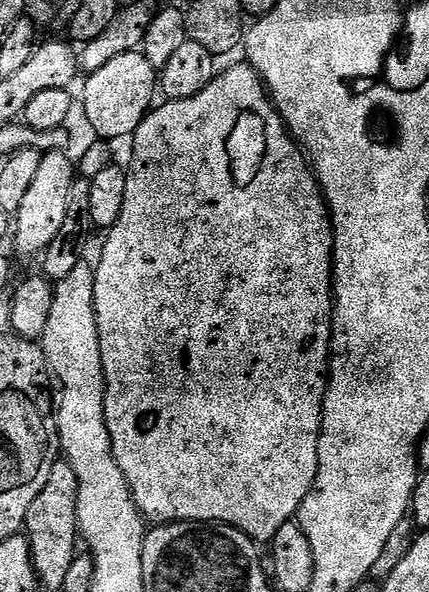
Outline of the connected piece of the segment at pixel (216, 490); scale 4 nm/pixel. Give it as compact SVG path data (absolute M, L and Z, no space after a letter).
M242 64L242 65L243 65L243 66L231 66L231 67L229 67L229 68L228 68L228 70L227 70L227 71L225 71L225 72L224 72L224 74L223 74L223 71L222 71L222 72L219 72L219 73L216 73L216 75L215 75L215 78L214 78L214 79L213 79L213 80L212 80L212 81L211 81L211 83L210 83L210 84L209 84L209 88L205 88L205 89L204 89L204 90L202 90L202 91L201 91L201 92L197 92L197 96L193 96L193 97L192 97L192 98L190 98L190 99L189 99L189 100L177 100L177 101L176 101L176 102L168 102L168 101L164 101L164 102L163 102L163 103L162 103L162 105L163 105L163 106L159 106L159 105L156 105L156 106L155 106L155 107L154 107L154 109L152 109L152 110L151 110L151 111L150 111L150 113L148 113L148 115L147 115L147 117L146 117L146 118L144 118L144 119L143 119L143 123L142 123L142 124L140 124L140 125L139 125L139 126L138 126L138 127L137 127L137 128L136 128L136 129L135 129L135 132L134 132L134 135L133 135L133 143L134 143L134 142L135 142L135 147L133 147L133 148L132 148L132 150L131 150L131 166L130 166L130 165L129 165L129 169L128 169L128 170L127 170L127 183L126 183L126 184L125 184L125 204L124 204L124 205L123 205L123 207L122 207L122 208L121 208L121 216L120 216L120 217L119 217L119 219L118 219L118 220L117 220L117 224L116 224L116 225L115 225L115 226L113 226L113 227L111 227L111 229L110 229L110 230L108 230L108 231L106 231L106 234L105 234L105 238L107 238L107 243L105 243L105 244L104 244L104 246L103 246L103 255L101 255L101 256L100 256L100 258L99 258L99 263L97 263L97 264L96 264L96 266L95 266L95 267L93 267L93 273L94 273L94 276L95 276L95 315L96 315L96 316L97 316L97 332L98 332L98 333L99 333L99 343L100 343L100 344L101 344L101 364L102 364L102 365L103 365L103 379L104 379L104 380L105 380L105 424L106 424L106 425L107 425L107 427L108 427L108 428L109 428L109 440L110 440L110 441L111 441L111 447L112 447L112 448L113 448L113 456L114 456L114 457L115 457L115 459L116 459L116 460L117 460L117 464L118 464L118 465L119 465L119 467L120 467L120 468L121 468L121 472L122 472L122 473L123 473L123 475L124 475L124 476L125 476L125 480L126 480L126 481L127 481L127 483L128 483L128 484L129 484L129 488L130 488L130 489L131 489L131 495L132 495L132 496L133 496L133 500L134 500L134 501L135 501L135 503L136 503L136 504L137 504L137 508L138 508L138 509L139 509L139 512L140 512L140 514L142 514L142 515L143 515L143 517L144 517L144 519L146 519L146 521L147 521L147 522L148 522L148 523L151 523L151 524L166 524L166 523L168 523L168 522L209 522L209 523L212 523L212 524L222 524L222 525L225 525L225 526L232 526L232 527L233 527L233 528L237 528L237 529L238 529L238 530L240 530L240 531L241 531L241 532L245 532L245 533L246 533L246 534L247 534L247 535L249 535L249 537L250 537L250 538L251 538L251 541L252 541L252 542L254 542L254 543L256 543L256 544L269 544L269 543L271 543L271 541L273 541L273 540L274 540L274 539L275 539L275 537L276 537L276 536L277 536L277 532L281 532L281 528L285 528L285 524L286 524L286 523L287 523L287 522L289 522L289 521L292 521L292 519L294 519L294 518L295 518L295 517L296 517L296 515L298 515L298 513L299 513L299 509L300 509L300 508L301 508L301 504L302 504L302 503L303 503L303 501L304 501L304 500L305 500L305 496L309 496L309 492L310 492L310 491L311 491L311 489L312 489L312 488L313 488L313 484L314 484L314 483L315 483L315 477L316 477L316 476L317 476L317 468L318 468L318 467L319 467L319 429L320 429L320 428L321 428L321 424L322 424L322 423L323 423L323 401L324 401L324 400L325 400L325 396L326 396L326 395L327 395L327 379L328 379L328 377L329 377L329 367L330 367L330 364L331 364L331 313L332 313L332 312L333 312L333 308L334 308L334 307L335 307L335 300L334 300L334 297L333 297L333 279L332 279L332 276L331 276L331 268L332 268L332 265L333 265L333 259L334 259L334 257L335 257L335 227L334 227L334 226L332 226L332 224L331 224L331 216L330 216L330 213L329 213L329 211L328 211L328 209L327 209L327 201L325 201L325 199L324 199L324 198L323 198L323 191L322 191L322 190L320 190L320 189L319 189L319 179L318 179L318 177L317 177L317 175L316 175L316 173L315 173L315 171L314 171L314 169L312 169L312 167L311 167L311 166L310 166L310 165L309 165L309 159L308 159L308 157L307 157L307 155L306 155L306 153L304 153L304 151L303 151L303 150L302 150L302 149L301 149L301 147L300 147L300 145L299 145L299 143L298 143L298 142L296 142L296 141L295 141L295 139L294 139L294 138L292 138L292 137L291 137L291 134L290 134L290 132L288 132L288 130L287 130L287 126L286 126L286 125L285 125L285 124L284 124L284 123L283 123L283 117L281 117L281 116L280 116L280 115L279 115L279 112L278 112L278 110L276 110L276 108L275 108L275 104L274 104L274 102L272 102L272 101L271 101L271 96L270 96L270 94L268 94L268 92L267 92L267 87L266 87L266 86L264 86L264 85L263 85L263 79L262 79L262 78L260 78L260 77L259 77L259 73L257 73L257 71L256 71L256 70L254 70L254 69L253 69L253 68L252 68L252 67L251 67L251 65L249 65L249 64Z

